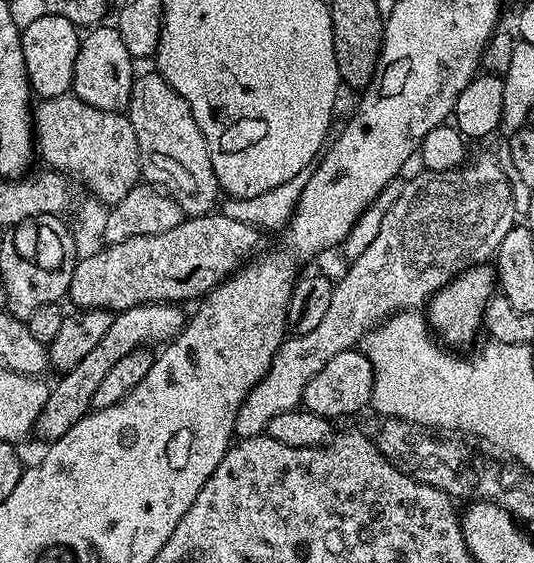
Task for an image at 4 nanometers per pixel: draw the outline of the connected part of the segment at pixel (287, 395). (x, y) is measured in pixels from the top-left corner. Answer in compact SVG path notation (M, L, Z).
M482 155L479 159L473 159L471 158L453 171L419 170L420 173L415 179L410 179L406 184L404 182L401 184L396 201L392 201L392 209L388 209L388 213L384 213L384 222L380 225L380 233L376 233L376 241L372 241L372 245L368 245L368 249L364 249L364 253L360 253L360 257L356 257L349 264L350 268L347 269L346 276L342 280L339 278L335 282L334 292L332 293L332 305L328 305L328 313L324 313L320 325L316 325L316 329L312 329L312 333L295 335L283 341L276 353L276 357L272 361L272 365L268 369L268 373L264 373L264 377L251 389L248 397L240 405L240 413L236 417L236 425L234 426L235 436L247 439L253 435L263 434L268 421L272 417L276 417L276 413L295 410L301 404L302 394L308 385L308 381L312 381L312 377L316 377L316 373L320 373L320 369L324 369L324 365L328 365L328 361L332 361L332 357L336 357L336 353L355 350L361 344L362 336L371 327L377 327L382 320L389 319L397 311L409 311L429 304L430 296L436 294L444 285L452 282L460 272L467 271L469 267L485 264L487 261L495 258L500 241L504 241L504 237L508 234L508 229L516 226L516 219L514 219L514 215L516 216L516 191L515 188L510 188L511 176L508 174L507 168L505 166L502 168L492 156Z

